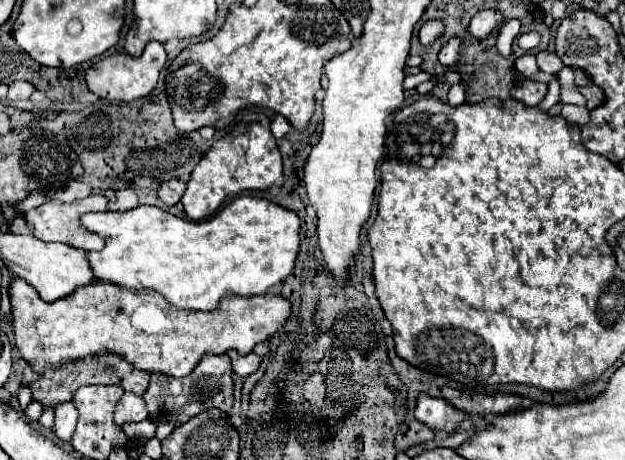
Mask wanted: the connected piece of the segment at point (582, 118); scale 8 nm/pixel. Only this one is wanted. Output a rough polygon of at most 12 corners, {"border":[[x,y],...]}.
{"border":[[564,104],[561,114],[569,122],[590,121],[586,107]]}

